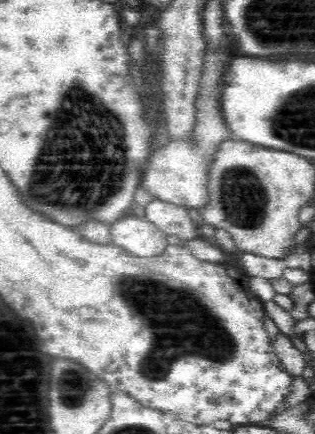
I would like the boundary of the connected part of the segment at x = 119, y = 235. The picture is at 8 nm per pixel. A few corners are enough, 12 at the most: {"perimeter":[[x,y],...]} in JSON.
{"perimeter":[[146,217],[110,225],[112,244],[129,256],[160,256],[169,236]]}

